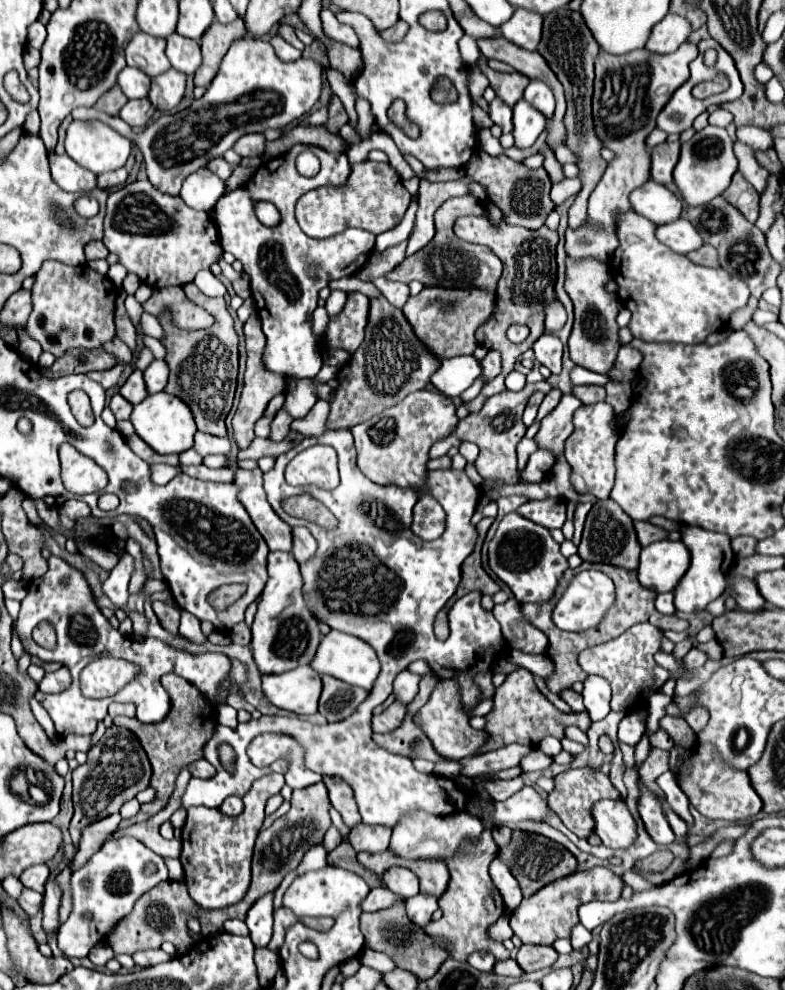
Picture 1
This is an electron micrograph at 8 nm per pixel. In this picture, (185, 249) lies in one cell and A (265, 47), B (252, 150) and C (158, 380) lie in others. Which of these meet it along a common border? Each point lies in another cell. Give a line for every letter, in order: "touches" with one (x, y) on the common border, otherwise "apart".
A: touches (160, 190)
B: apart
C: apart

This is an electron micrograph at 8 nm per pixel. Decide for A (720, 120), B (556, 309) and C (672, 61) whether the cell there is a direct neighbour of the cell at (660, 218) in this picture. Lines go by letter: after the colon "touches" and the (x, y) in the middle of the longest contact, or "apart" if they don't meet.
A: apart
B: apart
C: touches (634, 190)

